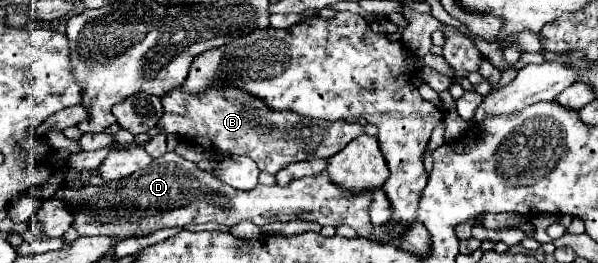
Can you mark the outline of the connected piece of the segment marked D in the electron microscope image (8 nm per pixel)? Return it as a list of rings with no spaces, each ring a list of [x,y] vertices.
[[[167,152],[153,160],[147,168],[133,172],[131,176],[103,186],[85,186],[81,190],[69,190],[67,184],[57,190],[55,198],[67,200],[75,208],[73,226],[81,236],[107,234],[123,240],[131,234],[155,232],[167,226],[185,226],[189,222],[217,222],[233,226],[241,220],[249,220],[257,226],[269,222],[289,222],[289,220],[313,220],[321,226],[341,226],[349,224],[359,236],[369,238],[369,206],[373,202],[375,190],[365,194],[349,194],[331,182],[327,170],[311,178],[297,178],[289,186],[257,186],[253,190],[235,190],[233,186],[221,182],[209,172],[201,170],[197,164],[181,158],[175,152]]]

